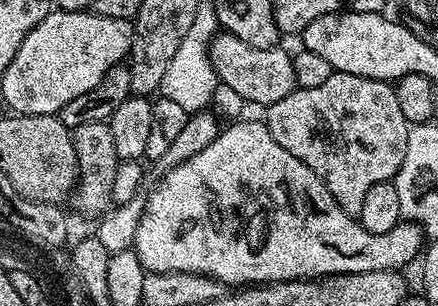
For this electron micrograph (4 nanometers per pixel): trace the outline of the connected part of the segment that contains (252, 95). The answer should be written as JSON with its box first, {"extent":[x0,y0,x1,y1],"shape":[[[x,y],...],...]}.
{"extent":[211,33,298,108],"shape":[[[221,33],[211,44],[213,71],[222,84],[225,83],[241,99],[249,103],[262,103],[262,108],[269,108],[275,101],[283,101],[298,86],[292,54],[281,51],[280,46],[267,49],[255,49],[239,37]]]}

